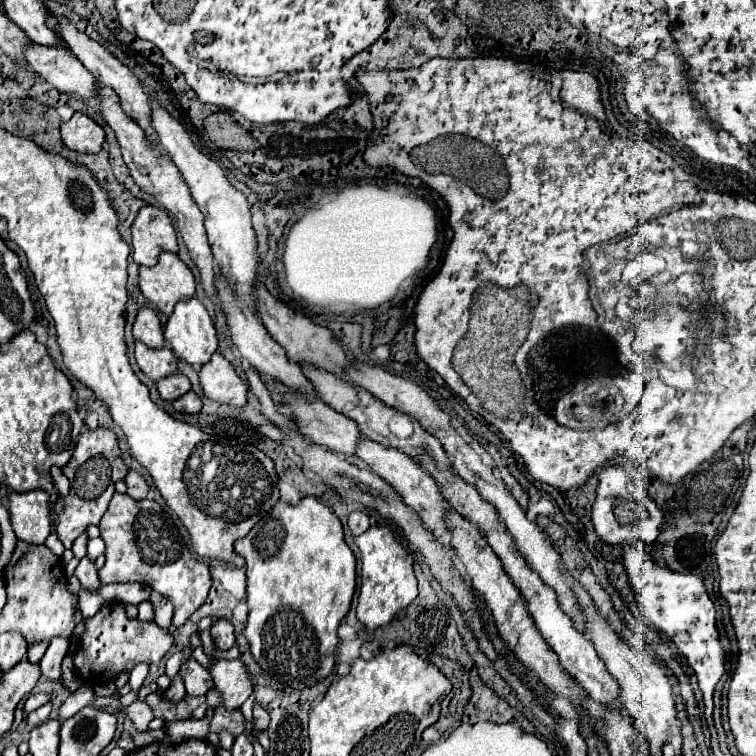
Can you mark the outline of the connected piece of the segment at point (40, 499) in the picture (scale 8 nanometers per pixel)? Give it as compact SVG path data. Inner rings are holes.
M41 489L29 493L7 491L7 497L9 497L11 523L17 539L33 545L45 543L45 539L53 531L49 493Z

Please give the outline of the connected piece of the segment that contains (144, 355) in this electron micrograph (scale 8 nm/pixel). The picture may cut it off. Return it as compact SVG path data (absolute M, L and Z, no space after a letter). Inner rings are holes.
M135 341L135 359L139 369L155 383L163 377L177 373L177 357L169 347L149 349L147 345Z

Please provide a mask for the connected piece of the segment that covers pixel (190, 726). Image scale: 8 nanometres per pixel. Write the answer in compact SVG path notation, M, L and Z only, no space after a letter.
M207 709L206 716L199 720L183 720L167 723L167 736L175 744L190 738L205 739L209 733L209 724L213 717L213 709Z

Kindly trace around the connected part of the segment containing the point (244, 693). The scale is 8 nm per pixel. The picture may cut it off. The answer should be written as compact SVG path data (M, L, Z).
M217 659L211 675L215 677L215 687L223 693L223 707L227 711L239 709L253 693L251 677L241 659Z

